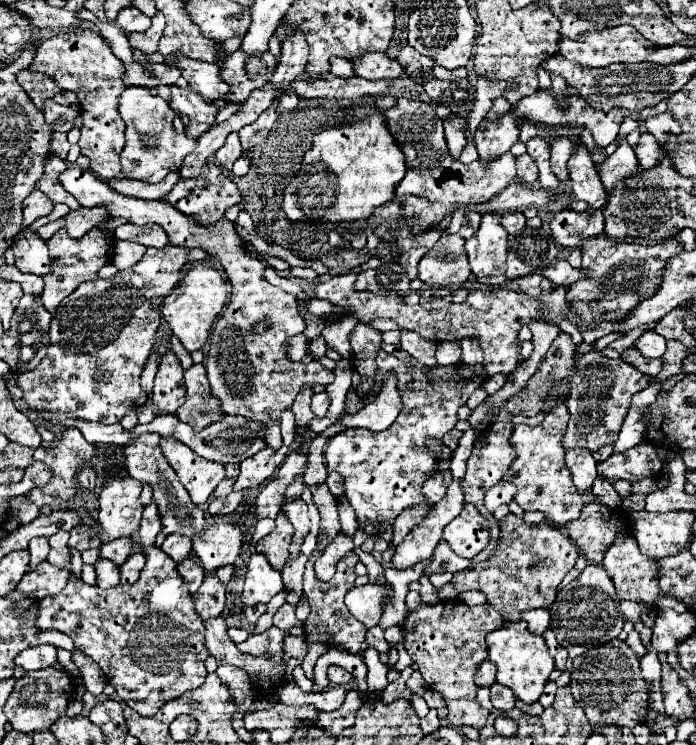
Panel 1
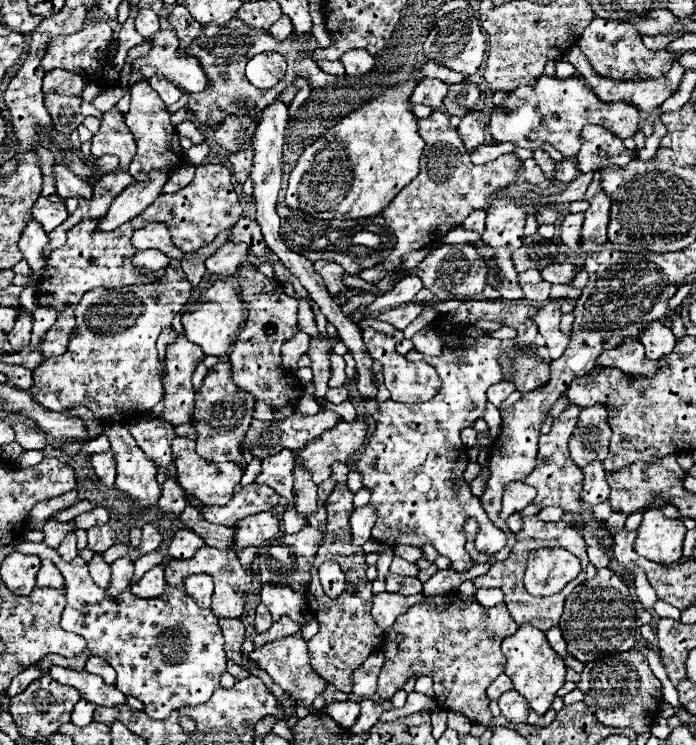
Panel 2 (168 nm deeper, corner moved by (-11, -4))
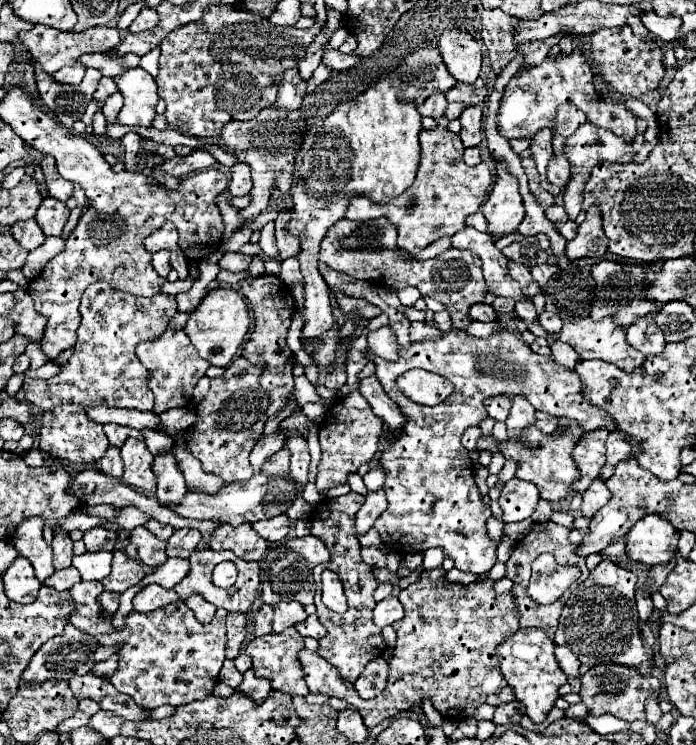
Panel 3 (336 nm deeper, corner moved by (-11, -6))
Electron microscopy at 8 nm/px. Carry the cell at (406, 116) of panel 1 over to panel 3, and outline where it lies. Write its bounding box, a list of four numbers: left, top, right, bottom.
[346,127,492,255]

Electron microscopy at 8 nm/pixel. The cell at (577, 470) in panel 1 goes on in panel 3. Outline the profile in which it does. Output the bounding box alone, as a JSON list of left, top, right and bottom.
[582,477,610,517]

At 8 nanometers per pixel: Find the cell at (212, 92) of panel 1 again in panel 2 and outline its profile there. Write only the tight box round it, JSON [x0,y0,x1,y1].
[132,31,208,93]

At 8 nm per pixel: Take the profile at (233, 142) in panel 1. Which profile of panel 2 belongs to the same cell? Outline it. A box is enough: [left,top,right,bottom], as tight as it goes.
[228,149,252,183]

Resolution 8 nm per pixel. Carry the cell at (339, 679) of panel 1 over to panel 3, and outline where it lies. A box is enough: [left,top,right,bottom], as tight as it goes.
[354,657,388,699]

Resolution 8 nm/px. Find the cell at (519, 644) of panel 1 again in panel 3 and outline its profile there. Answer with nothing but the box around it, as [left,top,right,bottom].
[496,629,568,723]

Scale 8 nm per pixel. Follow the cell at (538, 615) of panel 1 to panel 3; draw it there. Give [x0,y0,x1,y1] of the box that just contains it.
[554,645,580,677]

